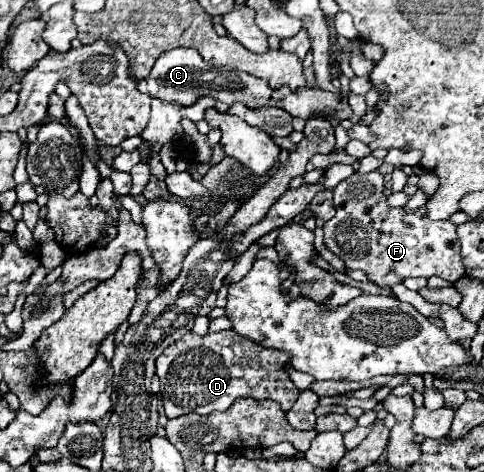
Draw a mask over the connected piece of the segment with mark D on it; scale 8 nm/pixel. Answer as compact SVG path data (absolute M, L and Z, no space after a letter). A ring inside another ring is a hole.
M234 329L220 333L210 331L206 337L198 337L188 331L156 359L164 413L168 419L174 419L186 413L226 411L238 397L250 397L256 401L272 399L278 401L286 413L296 403L300 393L286 375L288 361L290 353L266 349L252 339L238 335Z

